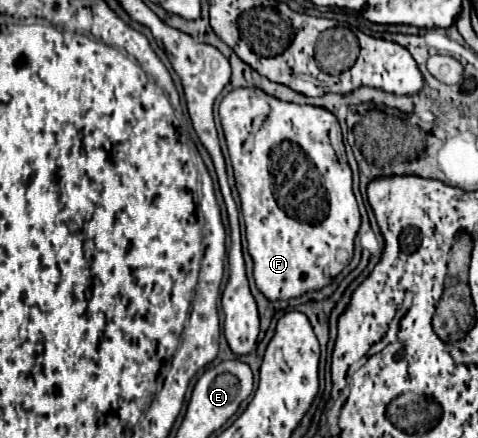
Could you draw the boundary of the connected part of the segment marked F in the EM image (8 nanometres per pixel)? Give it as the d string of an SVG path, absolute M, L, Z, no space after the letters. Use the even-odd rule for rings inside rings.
M235 89L229 95L225 95L225 99L221 101L219 117L227 139L229 159L235 171L237 191L241 197L247 251L253 259L253 277L257 289L269 301L297 299L307 291L323 289L353 259L353 241L361 225L359 207L353 195L353 175L347 163L341 127L335 115L321 107L279 101L259 89ZM295 219L299 223L309 223L309 225L319 225L323 219L325 221L323 227L297 227Z

